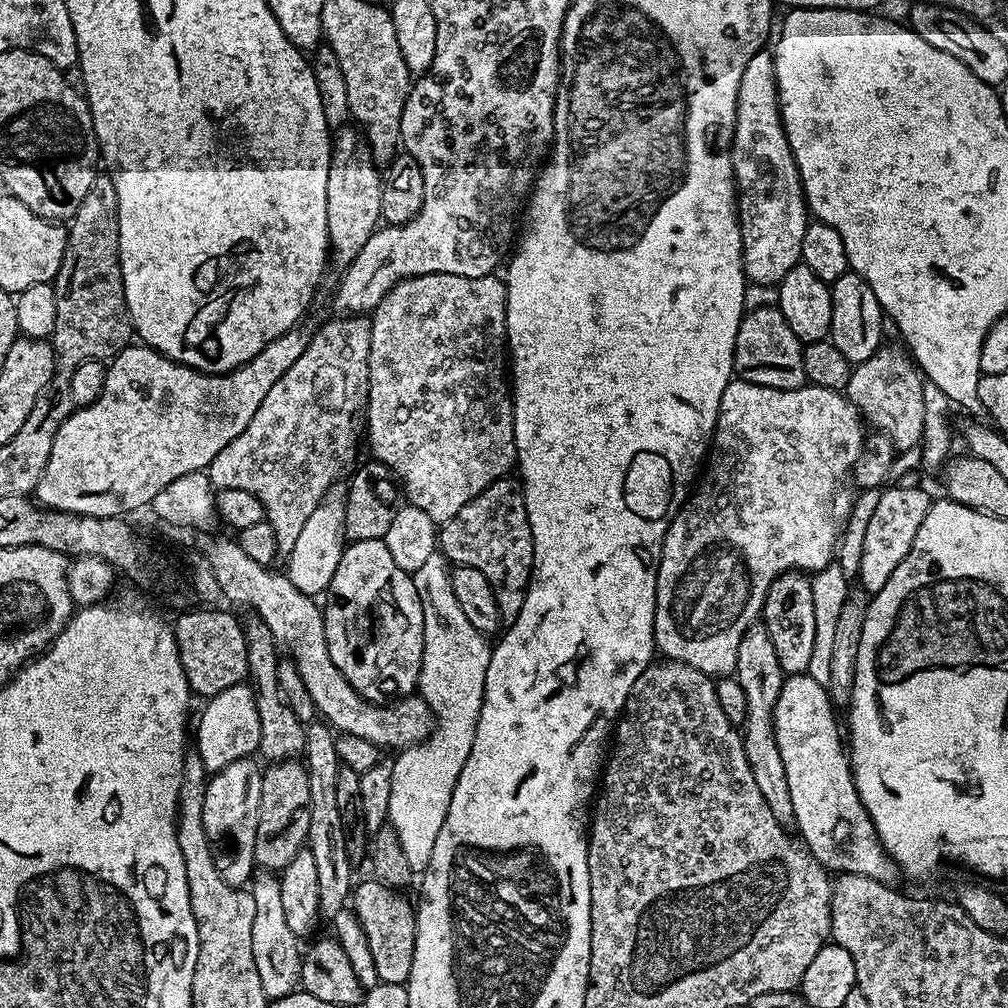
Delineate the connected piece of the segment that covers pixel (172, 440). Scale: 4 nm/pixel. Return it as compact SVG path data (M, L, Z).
M294 327L290 331L284 332L278 338L274 338L274 342L267 344L261 352L254 354L254 358L250 358L250 362L246 362L229 372L215 374L188 368L184 364L179 364L177 360L163 356L158 350L148 347L143 342L129 343L127 348L122 349L117 356L107 361L104 369L102 392L98 394L95 402L73 409L71 415L58 428L58 433L54 436L54 444L51 446L50 458L47 459L47 464L43 468L42 477L39 478L34 493L37 503L51 510L78 513L78 515L90 517L97 516L98 518L123 517L128 514L124 512L136 512L139 508L147 509L155 495L170 485L170 482L174 482L176 478L191 472L205 471L208 464L214 462L214 458L218 458L218 453L224 447L230 446L230 442L234 442L234 438L238 438L238 434L242 434L242 430L246 430L246 426L250 426L250 418L254 418L258 406L262 406L262 398L266 398L270 386L274 386L274 382L278 382L278 378L282 378L282 374L286 374L286 370L290 370L290 366L294 366L294 362L298 362L298 358L302 358L302 350L306 350L310 336L307 331L305 333L300 331L299 327Z

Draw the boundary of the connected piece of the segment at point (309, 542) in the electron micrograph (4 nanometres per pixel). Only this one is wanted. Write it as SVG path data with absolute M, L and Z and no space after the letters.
M333 490L324 497L314 514L306 518L306 526L302 526L302 534L298 534L298 542L294 542L294 550L287 553L288 568L286 574L302 594L313 598L327 593L328 583L334 578L334 570L338 570L338 562L346 547L344 535L344 497L345 493Z

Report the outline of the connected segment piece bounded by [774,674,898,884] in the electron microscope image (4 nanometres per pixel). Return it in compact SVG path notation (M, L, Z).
M807 674L785 679L774 710L774 730L778 750L784 754L786 786L792 791L795 823L800 824L799 839L808 840L804 842L813 861L829 873L855 872L884 884L895 881L898 869L881 848L872 816L858 800L850 756L840 752L840 728L832 712L836 713L827 687Z

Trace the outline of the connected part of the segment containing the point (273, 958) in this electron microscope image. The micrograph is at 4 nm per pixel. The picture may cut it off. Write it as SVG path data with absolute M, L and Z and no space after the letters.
M268 870L257 871L250 881L250 891L254 898L254 930L250 930L254 966L258 966L258 978L262 981L262 990L267 994L269 1001L274 1001L297 991L300 983L302 944L286 922L279 875Z

